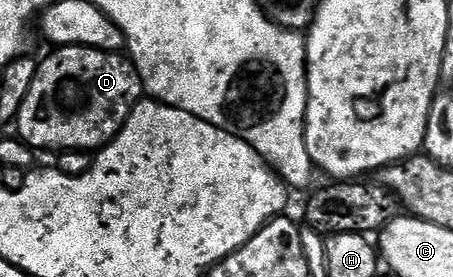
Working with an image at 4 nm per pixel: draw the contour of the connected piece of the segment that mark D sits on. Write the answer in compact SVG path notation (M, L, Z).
M56 47L53 52L53 55L49 59L41 58L39 60L40 68L34 77L34 85L30 85L30 93L26 93L26 101L22 101L22 109L20 110L18 120L18 128L20 127L20 131L18 131L19 138L23 139L33 149L41 149L40 147L56 147L55 149L99 149L105 143L109 143L120 132L120 126L128 120L129 115L132 113L132 108L141 102L142 84L140 82L140 74L137 73L131 58L114 51L99 51L93 47Z

